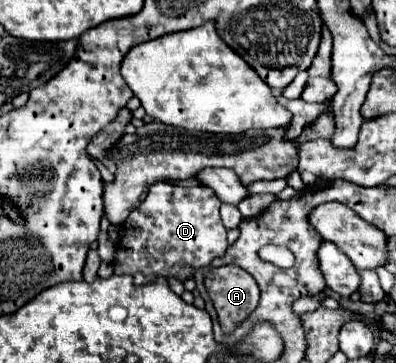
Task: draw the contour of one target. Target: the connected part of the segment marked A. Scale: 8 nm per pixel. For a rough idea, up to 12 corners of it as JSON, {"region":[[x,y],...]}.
{"region":[[237,265],[211,269],[205,287],[225,335],[259,303]]}

